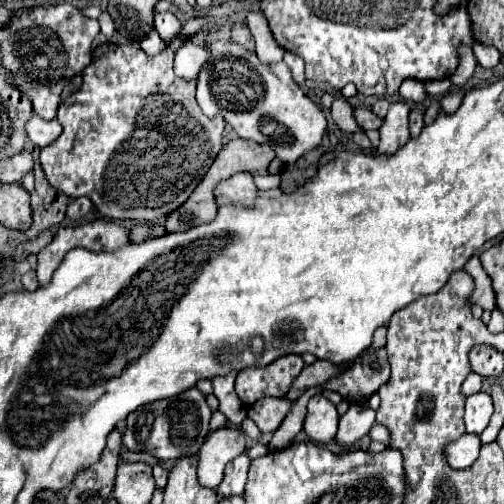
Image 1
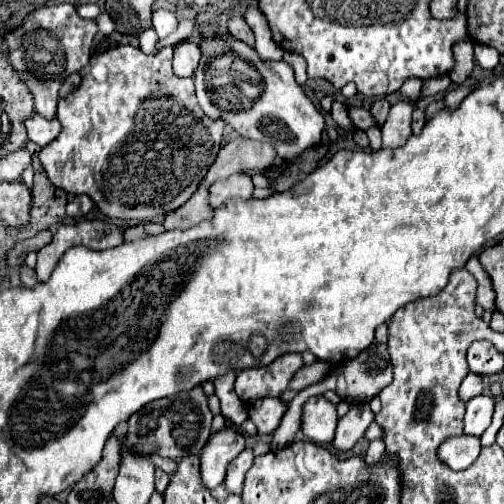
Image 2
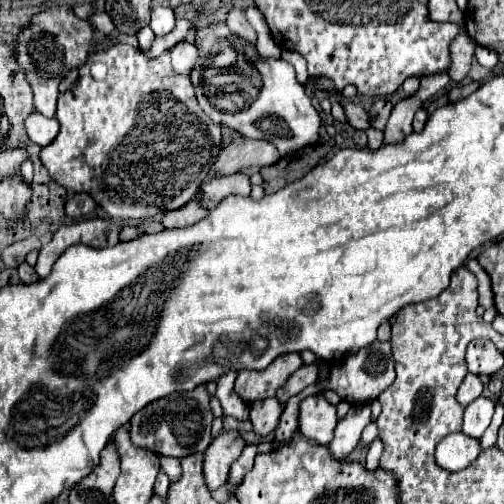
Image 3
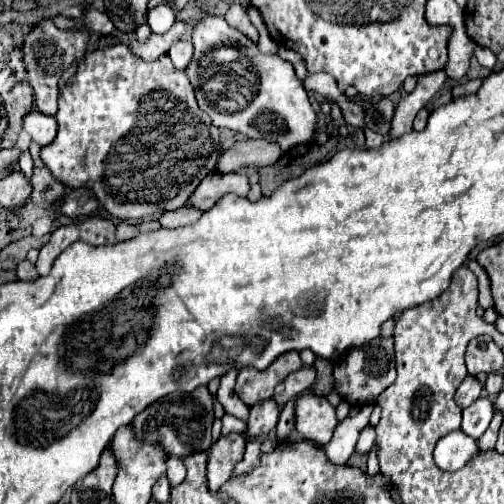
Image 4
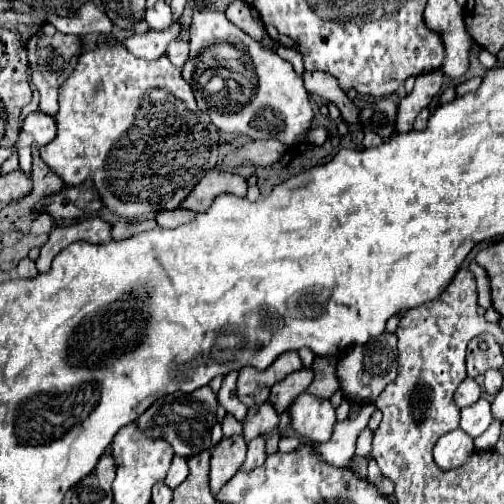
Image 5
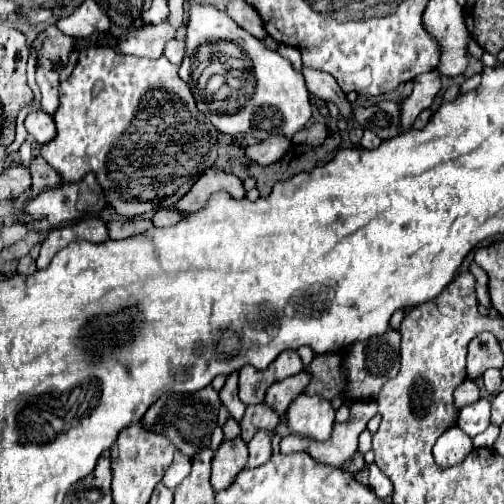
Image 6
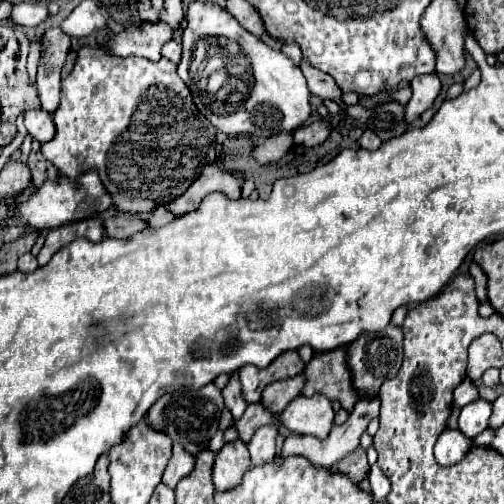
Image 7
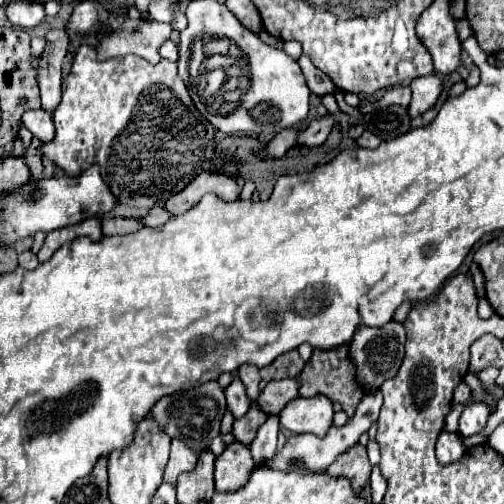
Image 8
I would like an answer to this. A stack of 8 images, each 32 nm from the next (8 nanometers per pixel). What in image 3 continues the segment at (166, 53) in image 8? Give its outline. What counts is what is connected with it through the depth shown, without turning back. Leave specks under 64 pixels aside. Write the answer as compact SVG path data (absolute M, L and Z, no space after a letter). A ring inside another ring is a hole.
M184 40L184 42L176 44L170 52L172 52L172 66L174 66L174 70L178 74L186 74L188 76L190 70L192 70L192 66L196 64L196 58L198 58L196 46Z

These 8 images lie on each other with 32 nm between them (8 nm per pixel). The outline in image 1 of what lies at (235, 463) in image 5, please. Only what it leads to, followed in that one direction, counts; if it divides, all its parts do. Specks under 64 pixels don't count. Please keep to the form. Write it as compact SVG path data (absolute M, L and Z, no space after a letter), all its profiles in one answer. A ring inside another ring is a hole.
M224 426L210 432L198 454L198 480L206 488L216 488L224 478L224 468L246 450L246 434L238 428Z

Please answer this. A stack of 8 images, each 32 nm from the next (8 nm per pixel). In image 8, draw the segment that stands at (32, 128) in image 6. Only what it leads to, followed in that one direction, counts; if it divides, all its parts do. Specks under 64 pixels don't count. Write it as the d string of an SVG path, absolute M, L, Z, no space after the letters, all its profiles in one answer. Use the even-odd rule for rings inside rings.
M42 108L40 110L26 110L22 114L22 122L42 142L48 142L54 138L54 122L52 122L50 112L46 112Z

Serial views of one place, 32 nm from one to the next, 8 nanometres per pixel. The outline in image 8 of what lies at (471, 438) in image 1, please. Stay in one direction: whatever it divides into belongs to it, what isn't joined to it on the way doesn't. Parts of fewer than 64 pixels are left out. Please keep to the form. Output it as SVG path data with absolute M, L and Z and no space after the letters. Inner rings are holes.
M442 430L436 440L436 458L440 464L452 464L462 458L466 452L466 446L462 444L462 438L454 432Z

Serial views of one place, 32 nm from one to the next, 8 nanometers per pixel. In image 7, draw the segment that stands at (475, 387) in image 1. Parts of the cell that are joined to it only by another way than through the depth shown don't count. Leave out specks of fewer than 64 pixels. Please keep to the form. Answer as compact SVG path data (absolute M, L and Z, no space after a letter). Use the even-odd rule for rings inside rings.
M470 380L460 382L456 386L456 390L454 390L454 406L458 406L458 408L474 402L476 398L478 398L478 390L474 388L474 384Z

